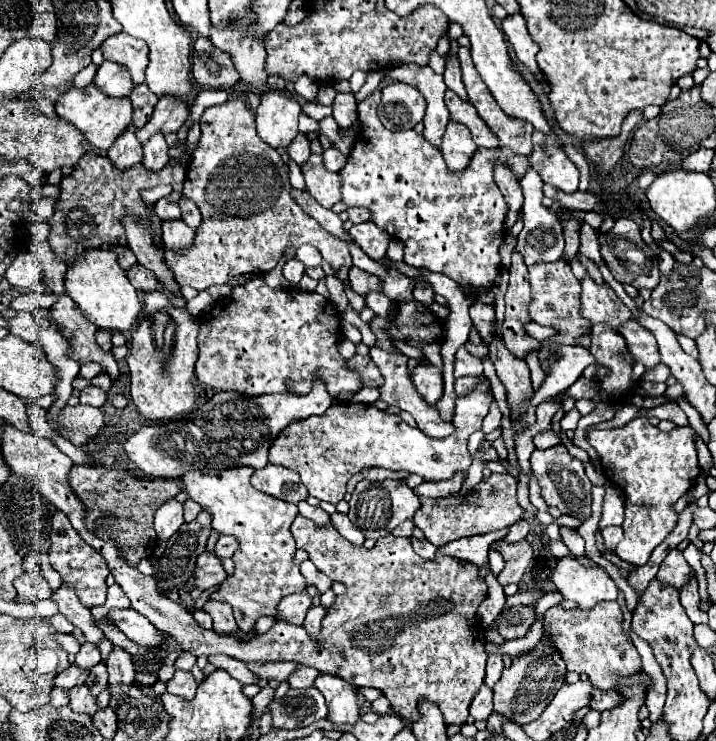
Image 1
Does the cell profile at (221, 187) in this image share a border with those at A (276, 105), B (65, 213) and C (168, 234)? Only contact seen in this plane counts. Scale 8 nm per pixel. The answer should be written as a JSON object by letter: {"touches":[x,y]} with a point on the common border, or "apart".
{"A":{"touches":[260,136]},"B":{"touches":[185,174]},"C":{"touches":[183,250]}}

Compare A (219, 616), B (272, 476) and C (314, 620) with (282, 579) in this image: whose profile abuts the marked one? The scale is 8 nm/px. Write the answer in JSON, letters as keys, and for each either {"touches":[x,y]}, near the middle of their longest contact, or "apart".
{"A":{"touches":[232,611]},"B":{"touches":[268,494]},"C":"apart"}

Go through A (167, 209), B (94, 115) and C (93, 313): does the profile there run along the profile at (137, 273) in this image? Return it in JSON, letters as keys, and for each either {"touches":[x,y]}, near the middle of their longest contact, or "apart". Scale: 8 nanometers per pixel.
{"A":"apart","B":"apart","C":{"touches":[131,283]}}

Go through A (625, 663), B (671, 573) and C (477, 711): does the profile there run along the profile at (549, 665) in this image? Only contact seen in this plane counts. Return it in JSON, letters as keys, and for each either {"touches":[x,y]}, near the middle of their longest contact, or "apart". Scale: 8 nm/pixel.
{"A":{"touches":[557,652]},"B":"apart","C":{"touches":[492,699]}}

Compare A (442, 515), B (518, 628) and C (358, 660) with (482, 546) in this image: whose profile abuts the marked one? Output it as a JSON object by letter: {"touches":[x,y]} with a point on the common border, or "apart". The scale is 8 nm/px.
{"A":{"touches":[474,536]},"B":"apart","C":{"touches":[458,558]}}

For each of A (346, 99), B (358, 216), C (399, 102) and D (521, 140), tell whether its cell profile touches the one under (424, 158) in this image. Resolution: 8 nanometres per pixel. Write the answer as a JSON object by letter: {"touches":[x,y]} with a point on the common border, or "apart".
{"A":{"touches":[357,112]},"B":{"touches":[364,206]},"C":{"touches":[382,122]},"D":{"touches":[513,151]}}

